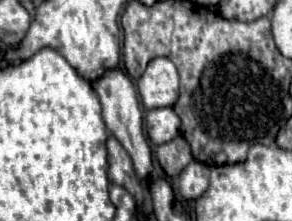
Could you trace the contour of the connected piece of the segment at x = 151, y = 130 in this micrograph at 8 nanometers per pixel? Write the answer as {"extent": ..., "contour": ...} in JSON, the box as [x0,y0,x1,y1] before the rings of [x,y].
{"extent":[146,108,180,144],"contour":[[[156,108],[146,112],[146,132],[152,144],[166,144],[174,136],[178,136],[180,118],[174,114],[172,108]]]}

